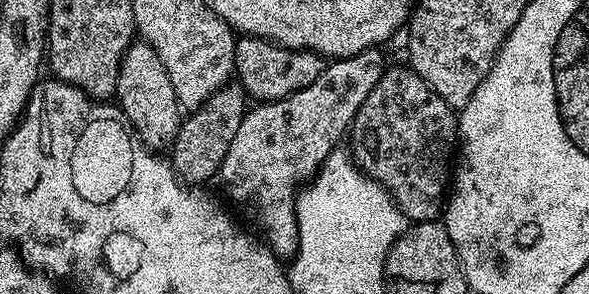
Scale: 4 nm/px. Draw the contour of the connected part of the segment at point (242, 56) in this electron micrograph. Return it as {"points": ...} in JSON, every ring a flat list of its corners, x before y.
{"points":[[239,35,234,42,234,71,237,83,242,85,247,97,254,102,283,100,304,86,312,86,326,69,328,60,319,52,303,48,285,48,259,36]]}

